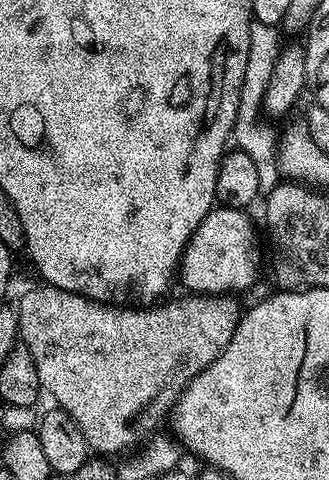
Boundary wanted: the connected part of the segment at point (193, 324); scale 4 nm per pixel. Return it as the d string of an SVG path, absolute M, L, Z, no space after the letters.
M39 285L32 287L20 299L18 314L20 317L20 334L23 346L30 349L30 357L34 357L34 365L38 365L38 377L41 387L50 389L57 397L59 410L65 411L82 429L82 433L88 438L88 446L93 452L104 453L100 451L120 451L123 447L128 447L136 439L136 418L143 411L152 411L157 407L158 410L167 412L180 398L185 387L190 380L202 369L206 369L226 349L230 337L234 337L234 329L238 329L242 306L235 294L232 293L184 293L181 299L172 299L169 303L160 303L157 307L128 307L132 305L113 305L111 303L102 303L95 299L88 299L84 295L75 295L72 291L63 291L57 287Z

